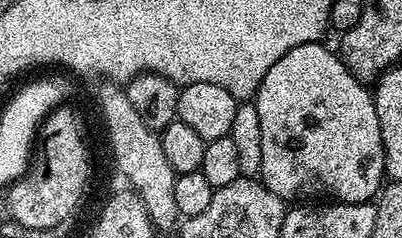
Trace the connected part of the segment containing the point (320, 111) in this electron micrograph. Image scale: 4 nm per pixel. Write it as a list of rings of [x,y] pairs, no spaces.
[[[315,42],[301,44],[288,50],[288,54],[284,54],[284,58],[280,58],[280,62],[276,62],[276,66],[272,66],[272,70],[268,70],[268,74],[264,74],[264,78],[258,83],[256,103],[260,114],[260,154],[262,155],[260,179],[271,192],[283,198],[291,198],[290,196],[296,195],[297,192],[331,192],[334,195],[331,197],[337,198],[341,203],[364,204],[377,197],[386,176],[386,155],[380,138],[380,118],[376,114],[371,89],[363,81],[357,80],[346,69],[341,59],[335,53],[333,56],[324,45],[325,43]]]

